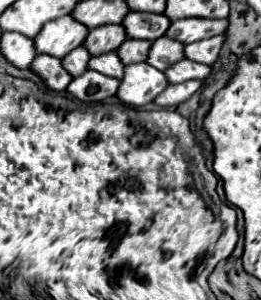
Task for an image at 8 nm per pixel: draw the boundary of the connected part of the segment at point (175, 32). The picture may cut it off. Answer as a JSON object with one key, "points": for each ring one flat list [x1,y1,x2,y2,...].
{"points":[[182,18,174,20,164,36,182,44,192,44,204,38,212,38,226,32,226,20,204,20,204,18]]}

